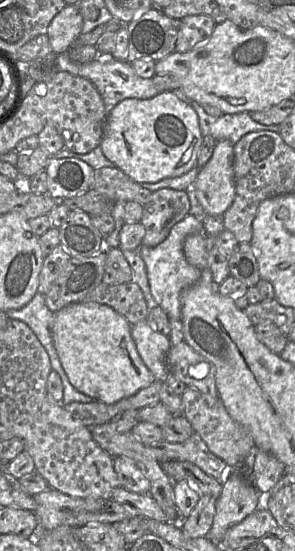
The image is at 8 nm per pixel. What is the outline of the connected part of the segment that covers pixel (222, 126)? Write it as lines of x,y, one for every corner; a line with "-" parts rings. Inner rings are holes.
180,89
171,90
181,100
190,104
196,111
199,119
199,127
204,136
211,136
216,141
228,140
237,143
244,135
256,131
273,131
278,133
278,125
263,125
254,121
248,112
235,114
223,114
221,116
211,116
197,102
189,99

